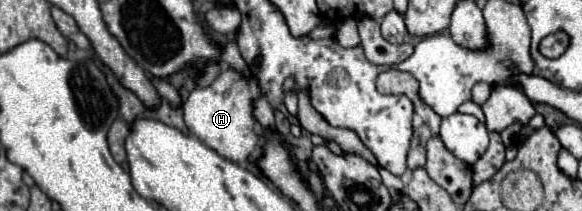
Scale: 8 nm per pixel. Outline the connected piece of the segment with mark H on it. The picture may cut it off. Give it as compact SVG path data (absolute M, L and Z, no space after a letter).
M236 70L222 72L210 86L194 88L188 100L182 104L184 122L188 130L198 136L206 146L216 150L220 156L242 164L252 150L258 146L260 134L256 134L256 120L252 116L252 100L258 96L258 84L254 78L244 80Z

